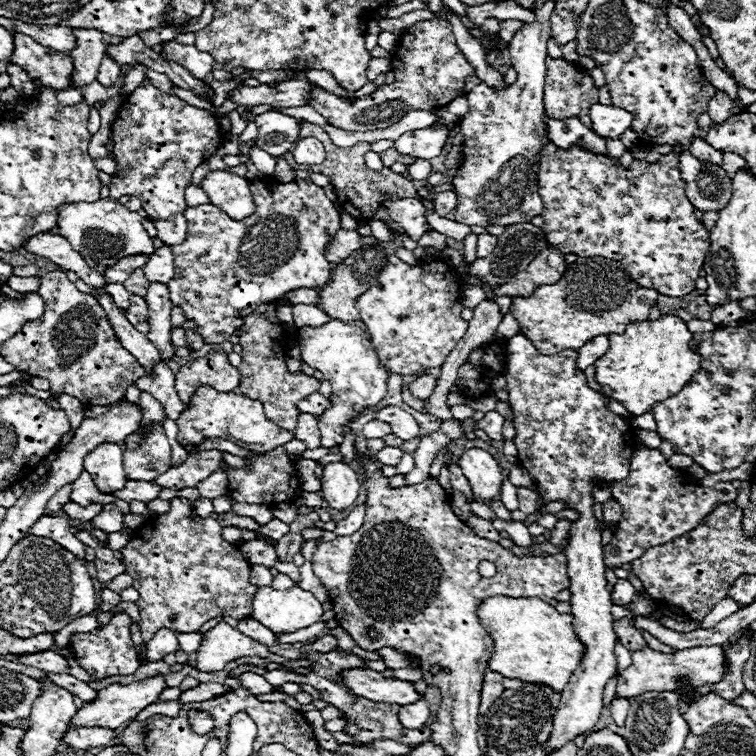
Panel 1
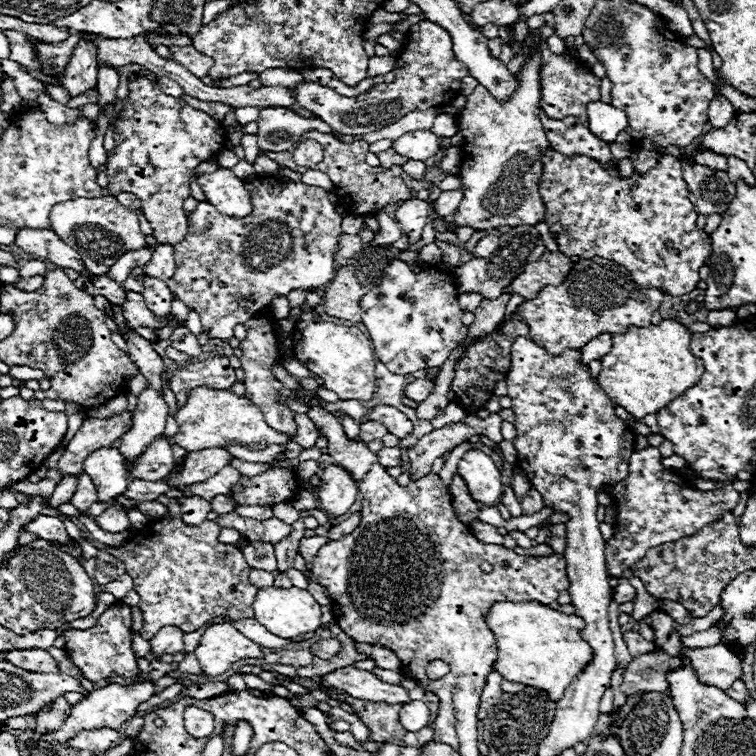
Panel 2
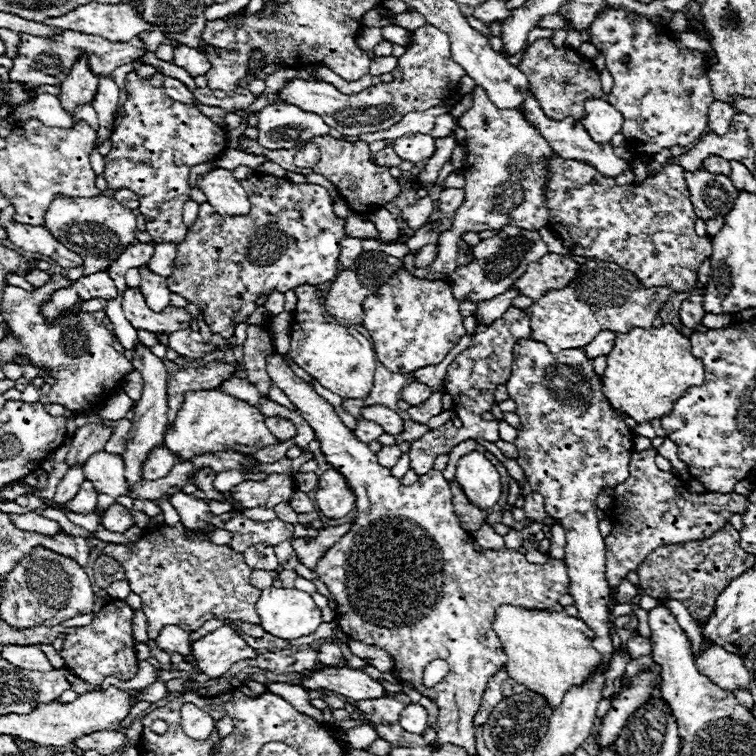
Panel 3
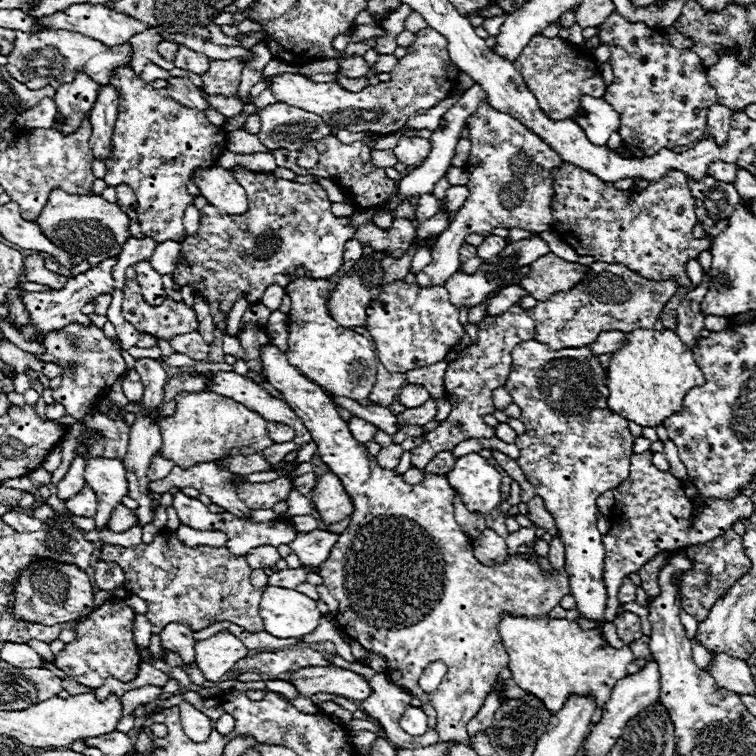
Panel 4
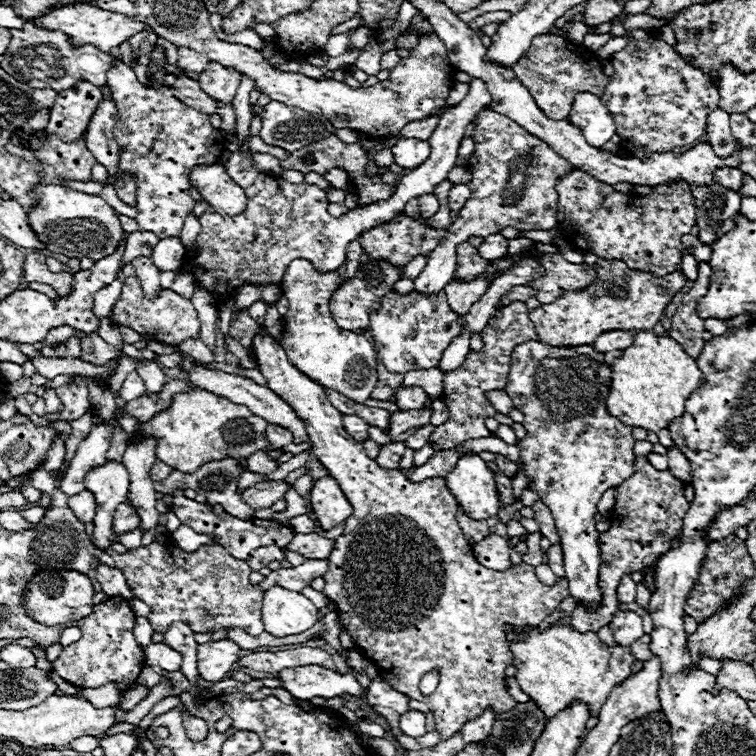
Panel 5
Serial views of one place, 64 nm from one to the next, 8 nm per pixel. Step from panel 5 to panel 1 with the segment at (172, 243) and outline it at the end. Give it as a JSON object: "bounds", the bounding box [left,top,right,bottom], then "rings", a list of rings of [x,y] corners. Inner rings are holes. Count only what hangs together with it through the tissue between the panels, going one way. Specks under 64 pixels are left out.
{"bounds":[142,246,174,282],"rings":[[[162,246],[158,248],[152,256],[150,262],[146,262],[146,266],[142,266],[148,282],[166,282],[174,278],[174,256],[170,246]]]}

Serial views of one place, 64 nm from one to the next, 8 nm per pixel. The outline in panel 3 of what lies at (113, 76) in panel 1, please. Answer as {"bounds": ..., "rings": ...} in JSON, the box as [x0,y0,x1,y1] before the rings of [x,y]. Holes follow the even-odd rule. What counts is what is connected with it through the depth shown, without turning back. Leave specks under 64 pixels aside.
{"bounds":[92,78,120,146],"rings":[[[102,78],[98,84],[98,94],[92,102],[100,128],[96,130],[96,146],[102,146],[110,138],[110,128],[114,126],[114,114],[118,108],[118,96],[120,88],[112,78]]]}

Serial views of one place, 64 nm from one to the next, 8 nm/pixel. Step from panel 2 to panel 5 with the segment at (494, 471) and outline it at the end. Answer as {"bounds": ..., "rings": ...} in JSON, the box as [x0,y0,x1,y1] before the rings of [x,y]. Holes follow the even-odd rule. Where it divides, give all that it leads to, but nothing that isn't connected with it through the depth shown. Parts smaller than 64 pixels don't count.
{"bounds":[446,456,498,520],"rings":[[[464,456],[454,470],[446,474],[446,486],[472,520],[488,520],[498,514],[498,496],[494,472],[480,456]]]}

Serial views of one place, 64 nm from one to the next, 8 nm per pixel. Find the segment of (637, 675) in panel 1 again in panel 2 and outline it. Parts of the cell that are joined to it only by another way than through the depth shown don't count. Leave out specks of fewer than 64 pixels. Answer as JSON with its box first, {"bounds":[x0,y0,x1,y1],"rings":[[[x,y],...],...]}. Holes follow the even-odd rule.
{"bounds":[620,644,742,694],"rings":[[[724,644],[686,650],[686,656],[706,684],[728,690],[736,680],[742,680],[742,660]],[[650,652],[634,658],[628,668],[624,670],[624,682],[620,690],[628,694],[636,692],[666,692],[668,682],[666,682],[666,670],[680,666],[680,658],[670,658],[660,652]]]}

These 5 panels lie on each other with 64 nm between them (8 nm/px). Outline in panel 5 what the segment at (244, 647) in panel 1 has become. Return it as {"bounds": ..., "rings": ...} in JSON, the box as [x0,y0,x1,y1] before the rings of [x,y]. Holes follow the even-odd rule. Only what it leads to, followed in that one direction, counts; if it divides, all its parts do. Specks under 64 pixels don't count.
{"bounds":[198,640,240,682],"rings":[[[218,640],[218,642],[200,644],[198,646],[198,672],[200,672],[200,678],[204,678],[208,682],[224,680],[224,676],[232,670],[232,664],[238,662],[238,658],[240,658],[238,652],[240,652],[240,648],[230,640]]]}

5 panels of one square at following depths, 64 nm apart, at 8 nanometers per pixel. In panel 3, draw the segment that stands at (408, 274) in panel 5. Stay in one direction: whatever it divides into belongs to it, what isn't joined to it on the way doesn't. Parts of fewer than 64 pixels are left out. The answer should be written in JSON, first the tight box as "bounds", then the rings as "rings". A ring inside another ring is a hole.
{"bounds":[414,244,436,268],"rings":[[[426,244],[422,246],[416,254],[414,254],[414,266],[416,268],[424,268],[430,264],[430,260],[436,256],[436,246],[434,244]]]}

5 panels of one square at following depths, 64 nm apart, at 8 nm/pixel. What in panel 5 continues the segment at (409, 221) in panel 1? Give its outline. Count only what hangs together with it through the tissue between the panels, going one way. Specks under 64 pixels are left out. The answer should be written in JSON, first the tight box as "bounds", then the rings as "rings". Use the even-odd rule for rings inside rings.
{"bounds":[418,194,438,220],"rings":[[[424,194],[422,198],[418,198],[418,204],[420,204],[420,216],[426,220],[430,216],[434,216],[438,212],[438,198],[434,194]]]}

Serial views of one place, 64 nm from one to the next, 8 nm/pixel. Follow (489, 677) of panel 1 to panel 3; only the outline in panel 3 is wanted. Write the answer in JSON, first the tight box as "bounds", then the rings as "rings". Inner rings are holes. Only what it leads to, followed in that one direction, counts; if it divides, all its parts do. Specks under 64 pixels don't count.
{"bounds":[474,670,508,726],"rings":[[[500,670],[500,672],[494,674],[492,680],[488,682],[488,688],[486,688],[484,698],[482,698],[480,710],[478,710],[476,718],[474,718],[474,726],[484,726],[486,720],[488,720],[488,716],[490,716],[490,712],[494,710],[494,706],[502,700],[502,690],[500,690],[500,688],[502,688],[502,682],[504,682],[504,680],[508,680],[508,672],[506,672],[506,670]]]}

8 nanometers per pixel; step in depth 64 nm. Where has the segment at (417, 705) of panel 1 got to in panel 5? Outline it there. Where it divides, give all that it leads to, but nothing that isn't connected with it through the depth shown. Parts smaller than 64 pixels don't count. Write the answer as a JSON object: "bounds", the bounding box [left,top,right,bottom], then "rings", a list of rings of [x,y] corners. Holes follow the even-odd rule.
{"bounds":[400,710,426,738],"rings":[[[408,710],[402,718],[400,718],[400,730],[410,736],[410,738],[420,738],[426,734],[426,720],[422,712],[416,710]]]}

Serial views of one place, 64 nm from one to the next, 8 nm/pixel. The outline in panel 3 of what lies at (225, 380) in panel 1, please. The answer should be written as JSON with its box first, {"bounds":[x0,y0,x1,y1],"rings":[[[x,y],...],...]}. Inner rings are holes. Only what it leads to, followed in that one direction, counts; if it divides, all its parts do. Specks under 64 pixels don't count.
{"bounds":[167,362,234,422],"rings":[[[210,362],[200,368],[186,368],[172,374],[168,378],[167,419],[172,422],[176,418],[176,412],[180,410],[180,404],[184,400],[184,392],[218,388],[222,380],[226,380],[232,372],[234,372],[234,366],[226,362]]]}

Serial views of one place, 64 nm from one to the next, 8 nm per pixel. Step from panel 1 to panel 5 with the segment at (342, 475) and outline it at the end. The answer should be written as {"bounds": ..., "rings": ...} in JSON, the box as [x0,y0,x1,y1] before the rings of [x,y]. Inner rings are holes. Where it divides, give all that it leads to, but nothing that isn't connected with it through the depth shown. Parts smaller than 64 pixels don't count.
{"bounds":[310,476,352,530],"rings":[[[324,476],[314,482],[310,490],[310,506],[322,530],[332,530],[342,524],[350,514],[352,506],[332,476]]]}

